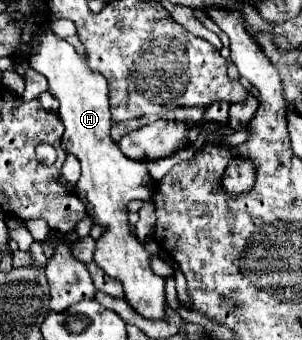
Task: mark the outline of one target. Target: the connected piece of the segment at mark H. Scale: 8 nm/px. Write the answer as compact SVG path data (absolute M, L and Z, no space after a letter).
M44 22L38 26L36 34L32 36L32 56L28 56L30 60L30 66L44 74L48 78L48 92L60 102L60 110L58 110L58 116L64 124L64 134L62 134L62 148L64 152L70 152L74 154L80 164L82 164L82 176L76 184L76 196L86 204L86 214L92 219L92 222L96 225L100 225L100 228L104 228L102 236L100 236L96 242L93 260L94 262L114 280L118 280L124 288L124 300L142 316L142 318L148 318L148 320L166 320L166 292L164 292L164 286L166 286L166 276L158 276L152 272L152 258L154 256L160 256L160 246L156 244L156 240L152 236L146 238L146 242L142 244L138 240L136 234L132 234L130 230L130 222L128 222L128 202L130 200L138 200L138 198L144 198L144 196L152 196L154 192L154 180L152 176L148 174L148 168L144 162L136 162L136 160L130 160L126 158L120 148L116 146L116 142L110 138L110 128L112 128L112 118L110 118L110 102L108 102L108 84L106 84L106 78L92 70L88 66L88 58L78 54L76 48L72 44L68 44L64 38L58 38L50 24Z

